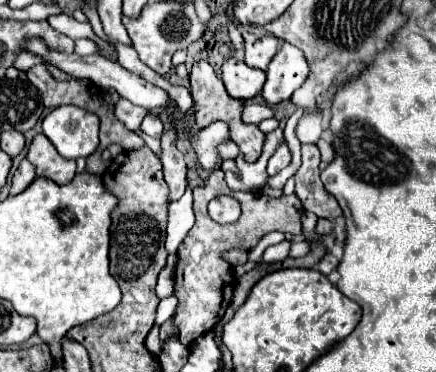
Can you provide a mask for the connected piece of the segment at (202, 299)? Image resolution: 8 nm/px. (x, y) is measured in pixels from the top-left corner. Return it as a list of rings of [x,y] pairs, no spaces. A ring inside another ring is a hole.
[[[216,168],[200,186],[194,188],[194,214],[196,224],[184,238],[184,242],[178,248],[178,264],[174,272],[174,292],[178,296],[178,308],[174,312],[174,322],[180,334],[182,344],[192,344],[198,336],[204,332],[210,332],[216,322],[222,318],[224,308],[232,300],[234,290],[234,276],[230,274],[230,264],[222,258],[224,252],[230,248],[254,248],[258,240],[272,232],[290,232],[300,234],[302,232],[302,204],[296,198],[296,194],[272,198],[266,194],[254,194],[254,192],[236,192],[230,190],[224,180],[224,170]],[[218,194],[230,194],[242,204],[242,214],[232,224],[218,224],[208,216],[208,202]]]

